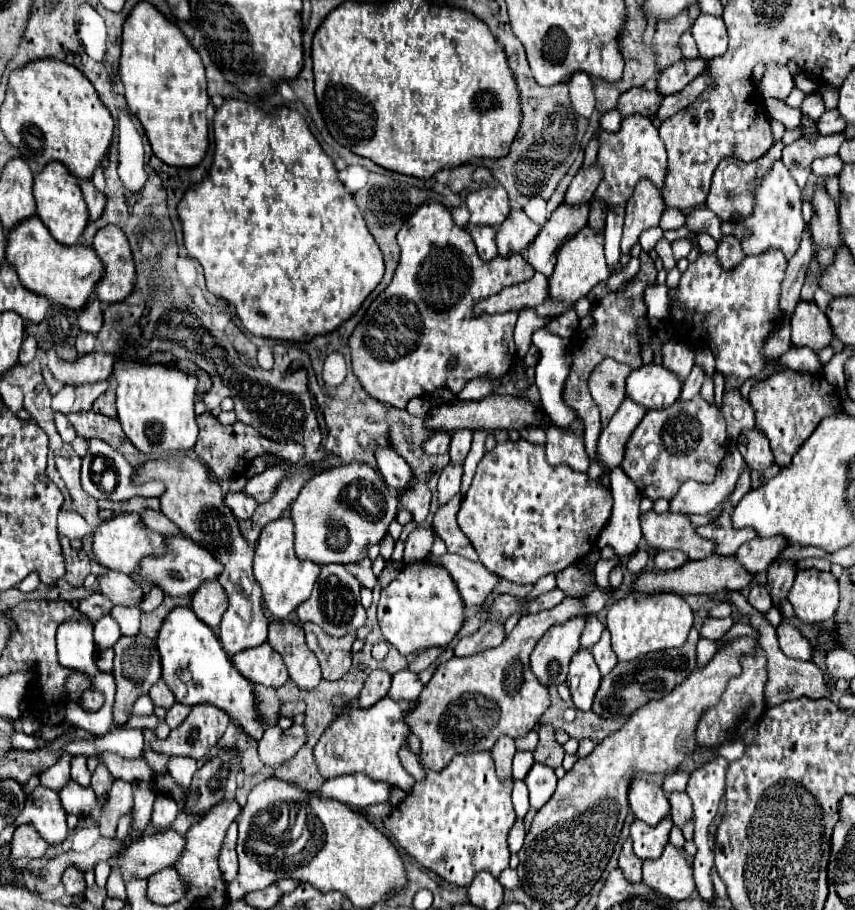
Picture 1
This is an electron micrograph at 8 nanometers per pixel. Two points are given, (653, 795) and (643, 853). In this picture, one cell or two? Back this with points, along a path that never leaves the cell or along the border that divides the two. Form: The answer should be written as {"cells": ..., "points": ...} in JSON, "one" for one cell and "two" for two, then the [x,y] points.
{"cells":"two","points":[[636,820],[643,821],[646,825],[650,825],[650,827],[657,827],[666,817],[670,816]]}

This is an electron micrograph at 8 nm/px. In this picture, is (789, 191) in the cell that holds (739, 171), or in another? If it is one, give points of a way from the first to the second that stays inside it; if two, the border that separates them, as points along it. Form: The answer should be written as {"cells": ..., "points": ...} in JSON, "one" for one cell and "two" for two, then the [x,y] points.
{"cells":"two","points":[[744,216],[749,215],[751,208],[753,208],[753,186],[771,168],[771,164],[774,164],[775,160],[782,158]]}

